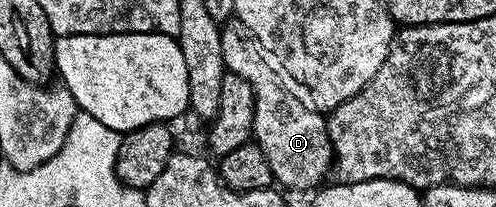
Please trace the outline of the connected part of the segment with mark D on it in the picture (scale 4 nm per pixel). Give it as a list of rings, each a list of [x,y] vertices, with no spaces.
[[[235,19],[225,20],[222,33],[227,38],[224,42],[224,63],[227,72],[239,73],[241,77],[245,77],[254,91],[252,137],[266,155],[273,178],[277,182],[281,181],[285,190],[315,190],[325,180],[323,177],[327,173],[329,176],[334,165],[325,114],[315,113],[297,94],[300,92],[297,82],[291,80],[279,65],[270,63],[263,52],[252,48],[253,50],[246,50],[240,57],[240,41],[236,37],[248,33],[246,23]]]

